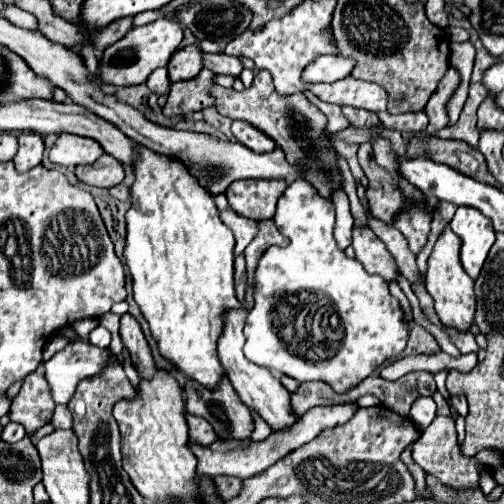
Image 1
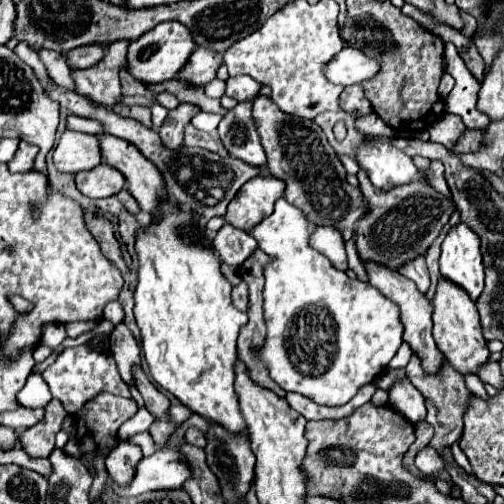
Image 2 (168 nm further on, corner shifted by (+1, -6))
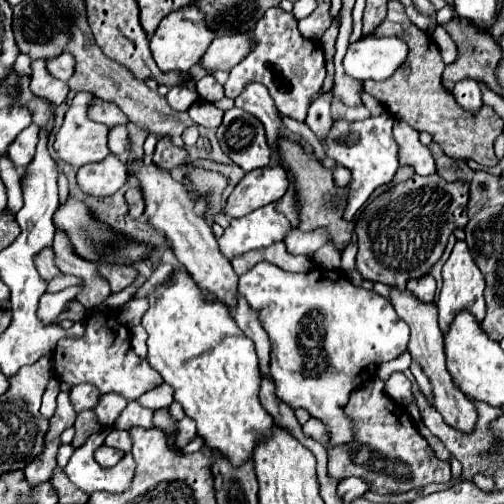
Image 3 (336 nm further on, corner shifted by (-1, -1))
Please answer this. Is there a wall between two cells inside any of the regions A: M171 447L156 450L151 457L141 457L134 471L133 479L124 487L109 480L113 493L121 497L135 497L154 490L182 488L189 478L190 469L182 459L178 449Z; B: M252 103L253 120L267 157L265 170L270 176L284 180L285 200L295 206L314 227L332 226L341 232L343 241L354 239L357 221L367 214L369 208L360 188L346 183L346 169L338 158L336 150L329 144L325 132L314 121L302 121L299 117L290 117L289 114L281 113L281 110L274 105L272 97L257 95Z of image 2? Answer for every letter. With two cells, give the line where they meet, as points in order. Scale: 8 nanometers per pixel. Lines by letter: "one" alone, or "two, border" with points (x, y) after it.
A: one
B: one

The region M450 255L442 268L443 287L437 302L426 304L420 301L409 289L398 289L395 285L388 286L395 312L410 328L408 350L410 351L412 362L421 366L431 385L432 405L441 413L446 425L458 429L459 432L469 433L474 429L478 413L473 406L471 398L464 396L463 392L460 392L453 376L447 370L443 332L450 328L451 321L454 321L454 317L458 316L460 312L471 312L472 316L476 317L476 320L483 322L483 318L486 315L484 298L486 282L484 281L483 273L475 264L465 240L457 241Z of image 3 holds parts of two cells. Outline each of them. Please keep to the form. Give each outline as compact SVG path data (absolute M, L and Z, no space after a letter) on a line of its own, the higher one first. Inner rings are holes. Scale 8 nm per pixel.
M457 241L450 255L442 268L443 287L436 302L441 332L446 332L447 328L450 328L451 321L454 321L454 317L458 316L460 312L471 312L472 316L476 317L476 320L480 322L483 322L483 318L486 315L486 302L484 298L486 282L484 281L483 273L475 264L466 241Z
M395 285L388 286L395 312L410 328L408 350L410 351L412 362L421 366L431 385L432 405L441 413L446 425L458 429L459 432L469 433L473 431L478 413L473 406L471 398L464 396L463 392L460 392L453 376L447 370L443 332L441 332L439 327L436 302L426 304L420 301L409 289L398 289Z

